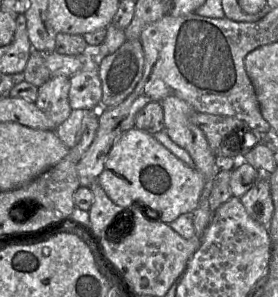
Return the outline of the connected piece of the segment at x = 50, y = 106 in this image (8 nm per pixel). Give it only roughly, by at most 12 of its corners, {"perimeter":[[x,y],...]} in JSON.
{"perimeter":[[51,76],[35,104],[55,125],[72,111],[69,78]]}

